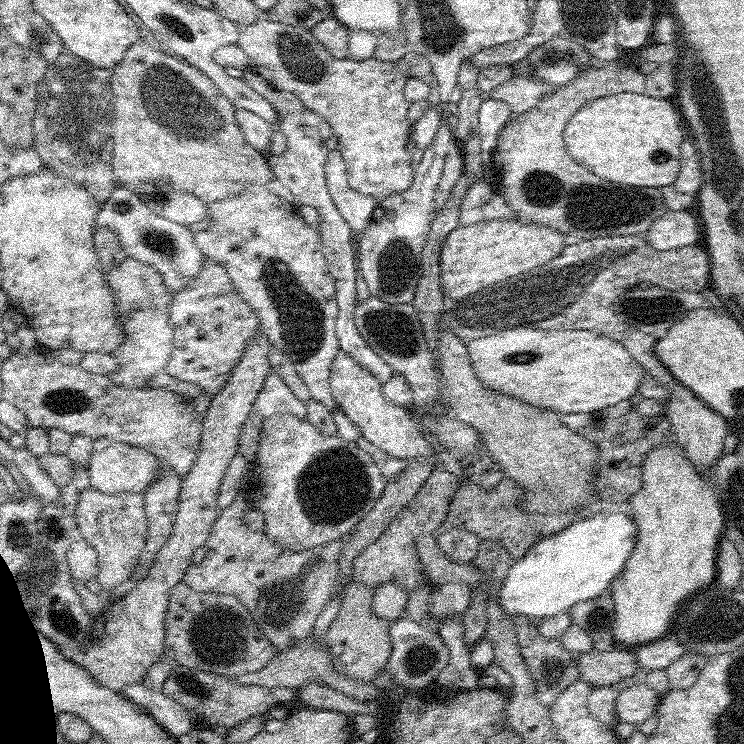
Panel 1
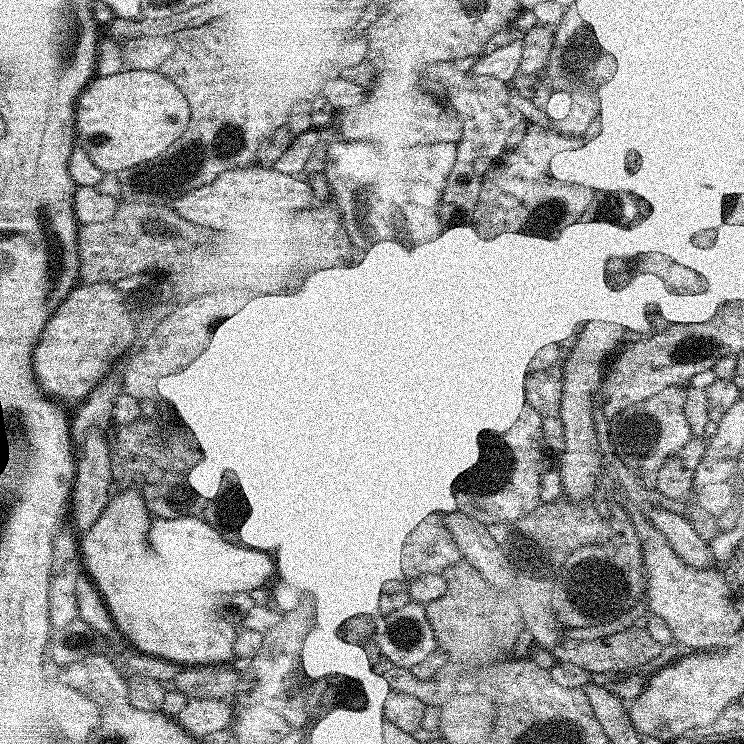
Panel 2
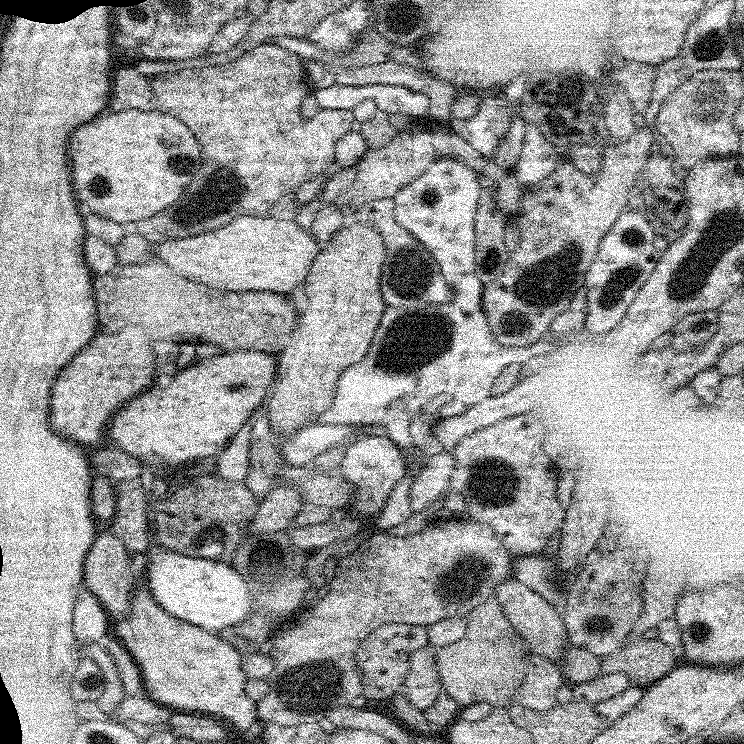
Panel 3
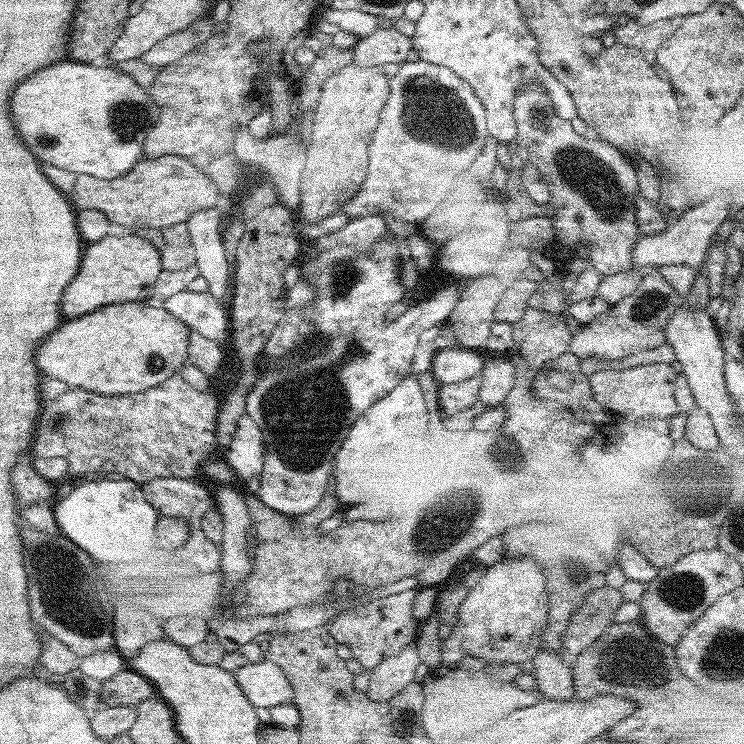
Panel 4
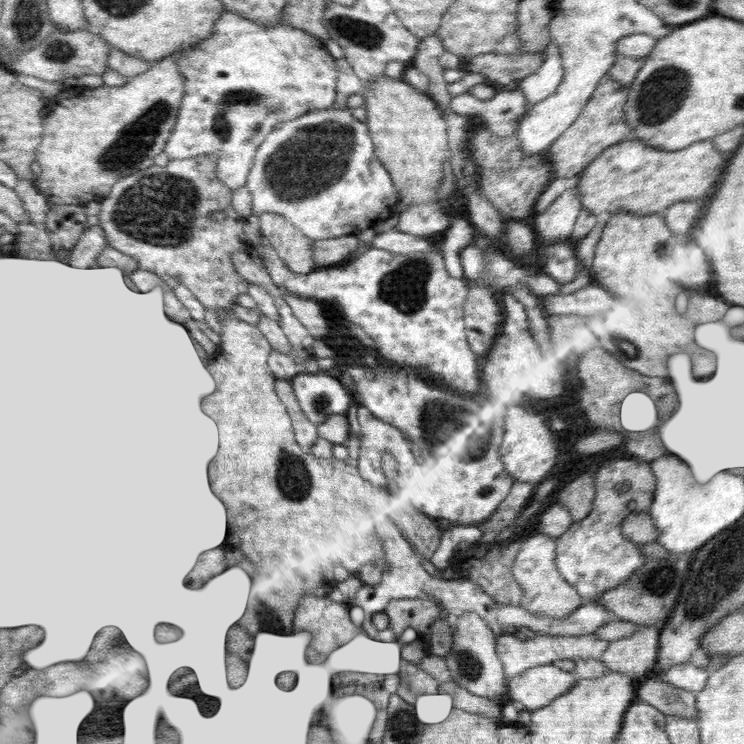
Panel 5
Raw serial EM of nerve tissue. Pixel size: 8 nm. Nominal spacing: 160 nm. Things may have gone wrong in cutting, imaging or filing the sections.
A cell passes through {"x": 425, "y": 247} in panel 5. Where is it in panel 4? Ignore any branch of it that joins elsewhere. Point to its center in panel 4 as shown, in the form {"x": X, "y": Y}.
{"x": 430, "y": 125}

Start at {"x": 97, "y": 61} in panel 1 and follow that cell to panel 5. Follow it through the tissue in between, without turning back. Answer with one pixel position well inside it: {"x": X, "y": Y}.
{"x": 151, "y": 13}

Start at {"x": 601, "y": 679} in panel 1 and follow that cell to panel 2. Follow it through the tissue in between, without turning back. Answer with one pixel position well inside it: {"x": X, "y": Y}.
{"x": 215, "y": 681}

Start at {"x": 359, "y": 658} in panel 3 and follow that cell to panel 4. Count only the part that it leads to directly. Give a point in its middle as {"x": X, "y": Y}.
{"x": 380, "y": 629}

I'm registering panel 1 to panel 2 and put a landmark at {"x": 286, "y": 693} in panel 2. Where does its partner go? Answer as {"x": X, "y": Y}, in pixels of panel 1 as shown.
{"x": 554, "y": 687}

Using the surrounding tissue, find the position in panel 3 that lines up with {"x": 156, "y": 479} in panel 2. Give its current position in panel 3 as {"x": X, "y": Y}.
{"x": 183, "y": 528}

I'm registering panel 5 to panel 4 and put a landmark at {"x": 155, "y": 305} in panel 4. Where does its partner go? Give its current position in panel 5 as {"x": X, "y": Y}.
{"x": 598, "y": 305}

